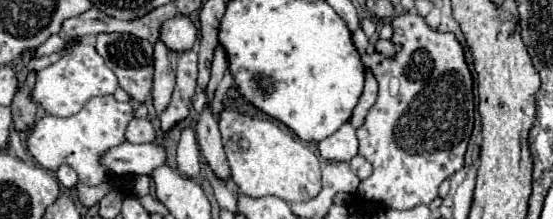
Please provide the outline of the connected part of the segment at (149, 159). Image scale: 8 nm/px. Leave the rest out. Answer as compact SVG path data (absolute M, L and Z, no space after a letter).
M122 142L110 150L106 150L100 158L100 164L106 166L116 176L134 176L134 174L150 174L154 168L166 162L166 152L156 144L132 144Z

